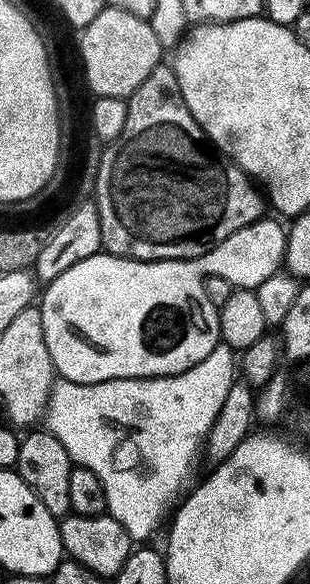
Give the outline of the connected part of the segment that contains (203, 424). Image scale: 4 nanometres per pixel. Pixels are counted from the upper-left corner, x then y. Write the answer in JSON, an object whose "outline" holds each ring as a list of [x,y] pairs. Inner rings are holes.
{"outline":[[[221,345],[215,347],[201,363],[177,375],[159,375],[156,379],[111,379],[110,381],[102,381],[101,383],[69,383],[67,381],[60,381],[53,386],[52,395],[48,398],[46,429],[54,437],[58,437],[58,441],[62,441],[66,453],[72,458],[75,466],[90,469],[90,473],[94,473],[102,481],[104,505],[107,514],[113,515],[124,526],[126,533],[133,541],[148,541],[148,538],[159,529],[160,522],[164,519],[164,514],[166,514],[166,519],[170,508],[177,502],[181,492],[185,490],[184,482],[187,481],[188,474],[191,473],[192,466],[196,463],[196,454],[202,451],[202,448],[205,446],[210,429],[222,409],[222,401],[226,401],[226,393],[230,393],[230,389],[232,388],[234,382],[234,376],[232,374],[237,374],[237,371],[238,363],[234,358],[232,348]]]}

